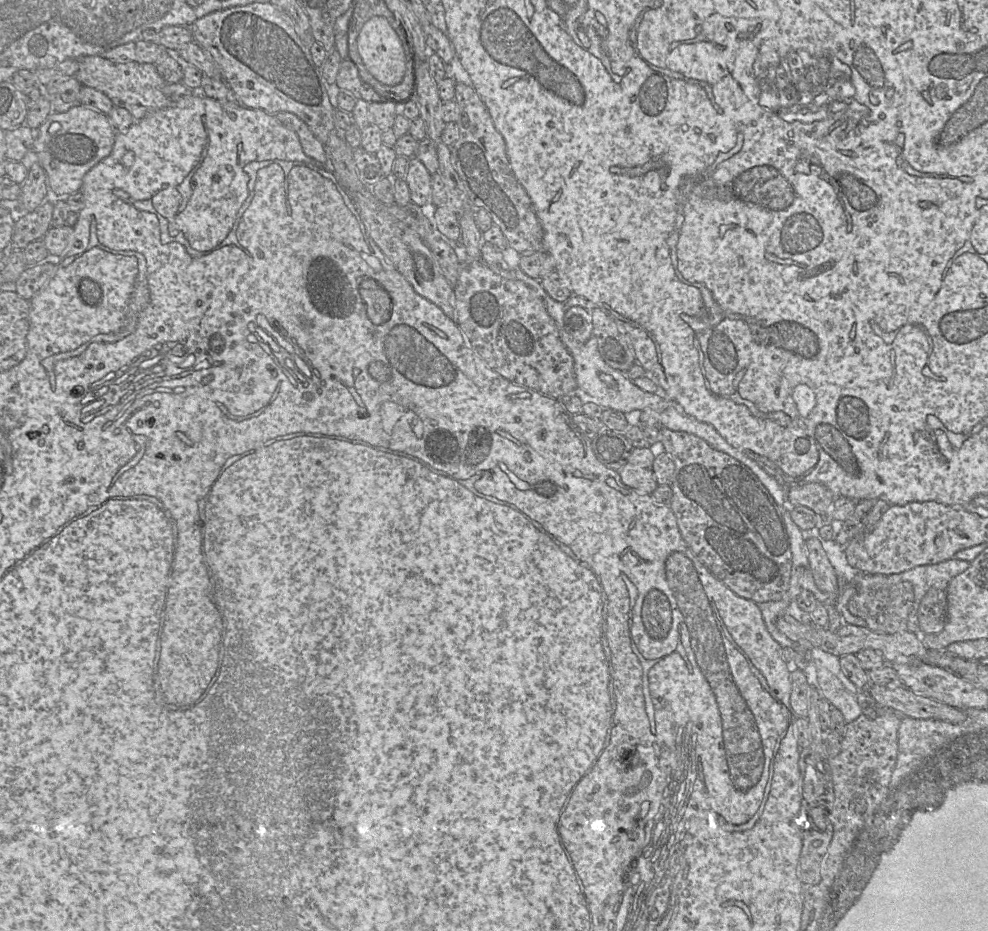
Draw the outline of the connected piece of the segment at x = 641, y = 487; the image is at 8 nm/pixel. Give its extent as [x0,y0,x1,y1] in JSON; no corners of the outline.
[617,447,658,494]

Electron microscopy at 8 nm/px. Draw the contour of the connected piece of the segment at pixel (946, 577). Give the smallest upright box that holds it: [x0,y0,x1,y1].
[886,558,971,634]

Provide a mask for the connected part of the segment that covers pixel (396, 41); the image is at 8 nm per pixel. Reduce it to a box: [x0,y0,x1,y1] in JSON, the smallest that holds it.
[357,16,406,85]

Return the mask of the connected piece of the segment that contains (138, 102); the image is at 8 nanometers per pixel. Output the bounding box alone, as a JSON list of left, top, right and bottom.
[74,56,172,121]

